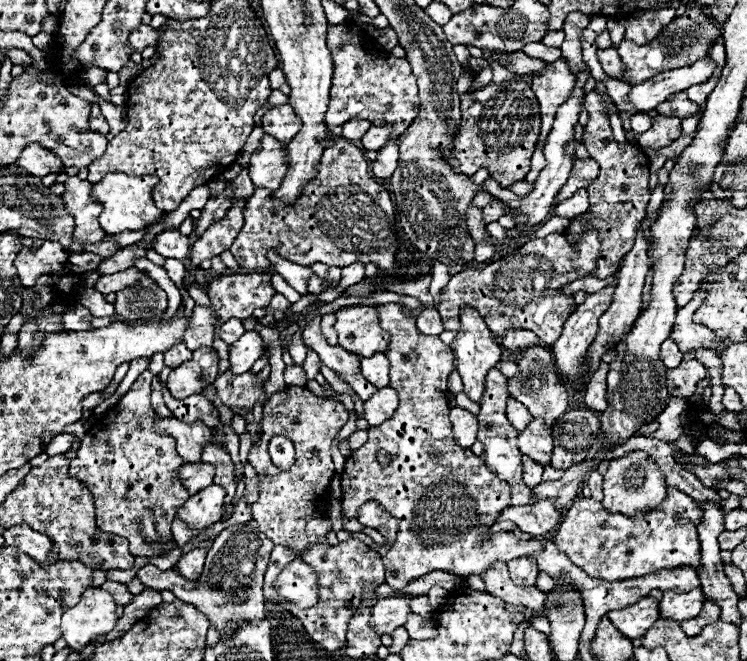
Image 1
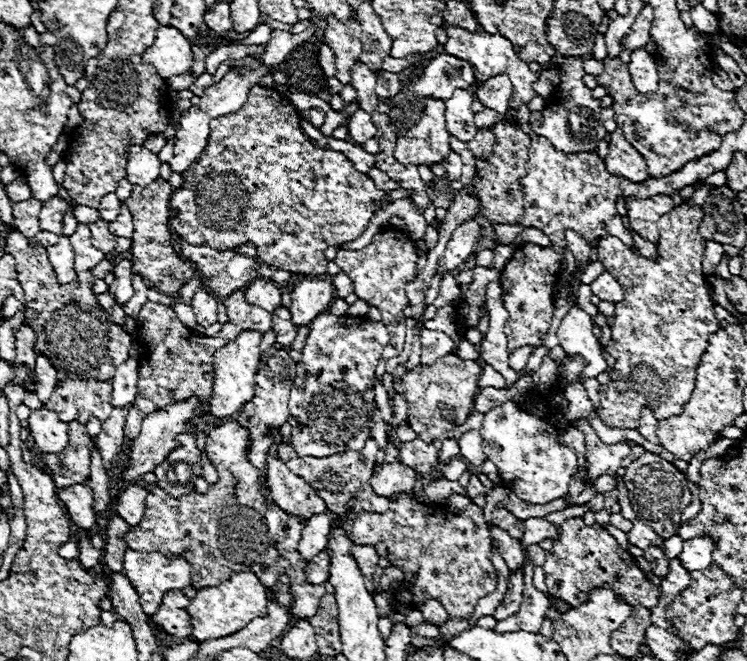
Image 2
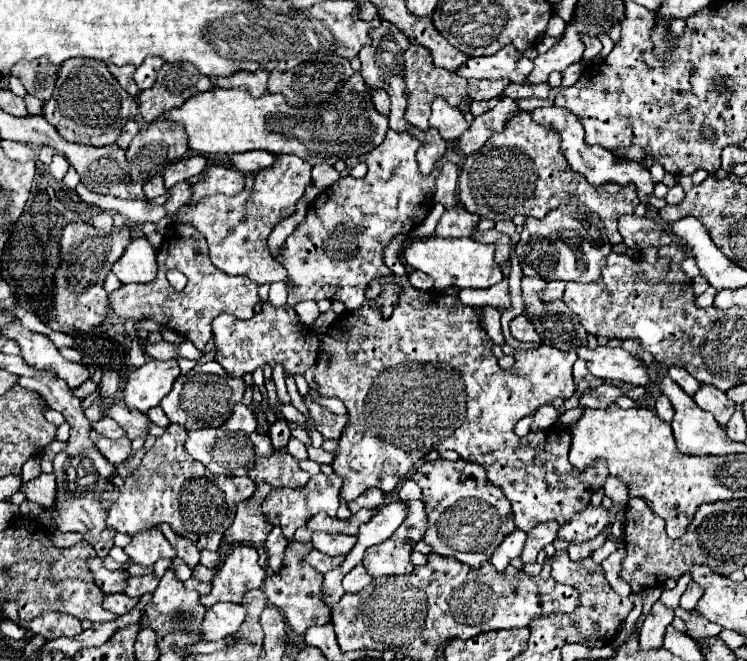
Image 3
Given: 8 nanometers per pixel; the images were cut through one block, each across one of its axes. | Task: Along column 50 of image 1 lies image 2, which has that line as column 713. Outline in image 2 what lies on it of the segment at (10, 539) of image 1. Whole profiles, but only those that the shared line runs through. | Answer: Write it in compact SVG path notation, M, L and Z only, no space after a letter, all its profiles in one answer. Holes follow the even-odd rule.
M706 536L690 538L684 542L684 548L678 554L678 560L688 572L706 570L712 564L712 550L714 550L712 538L706 538Z

